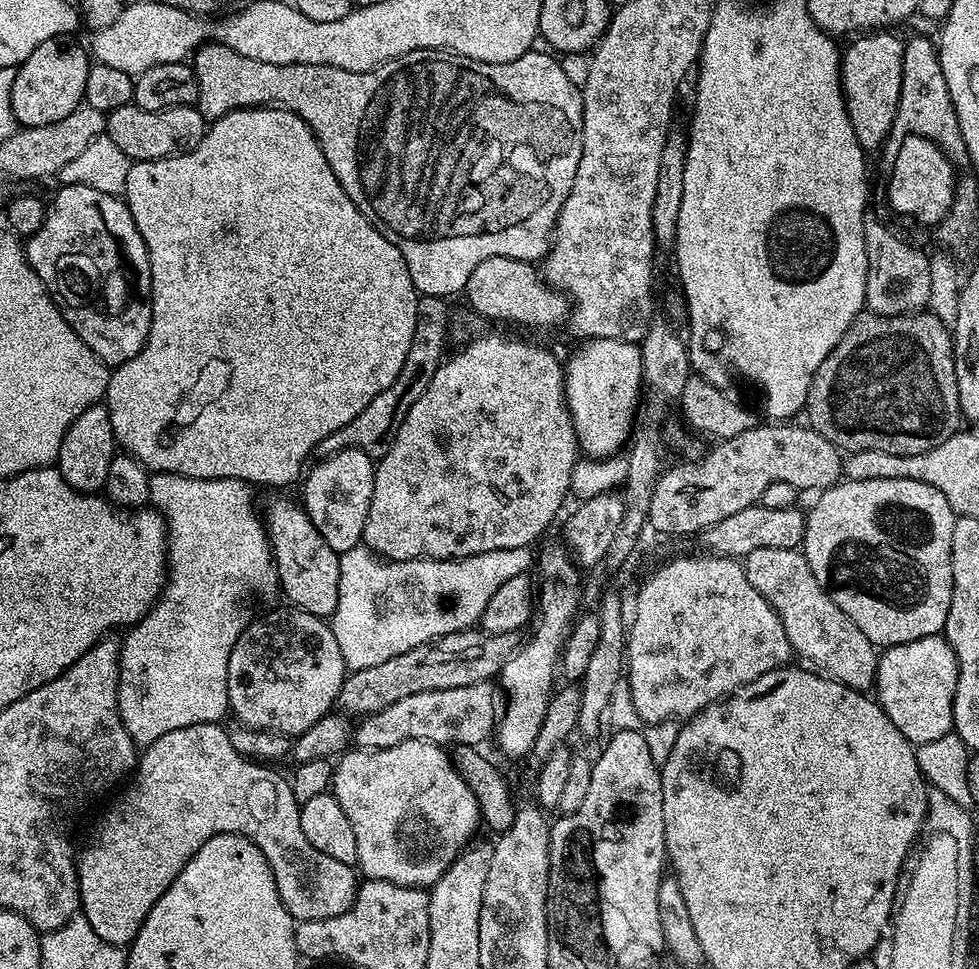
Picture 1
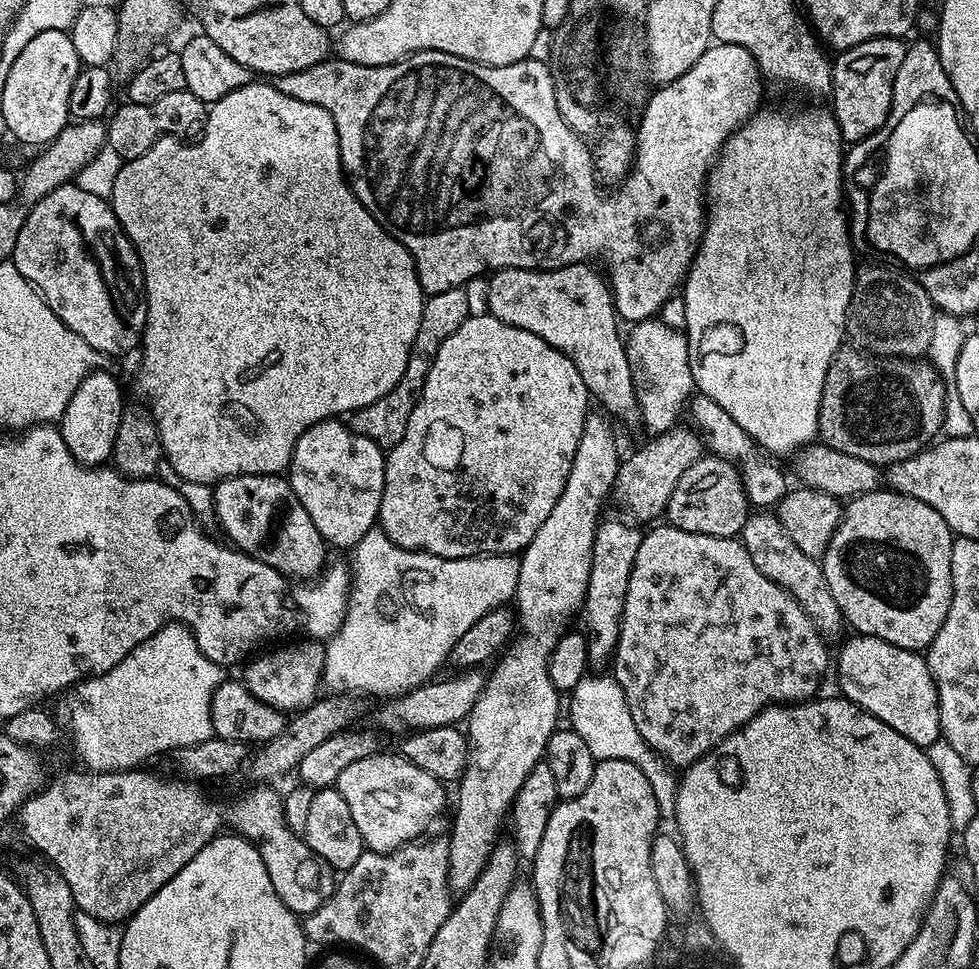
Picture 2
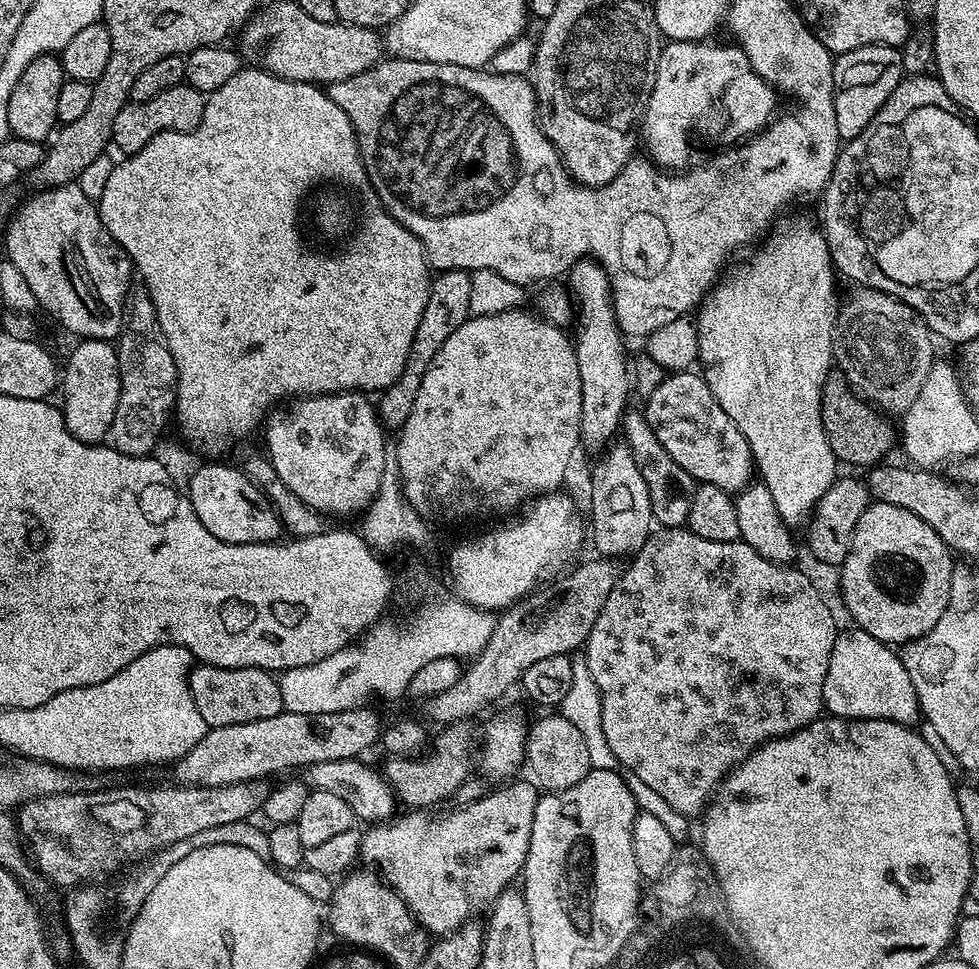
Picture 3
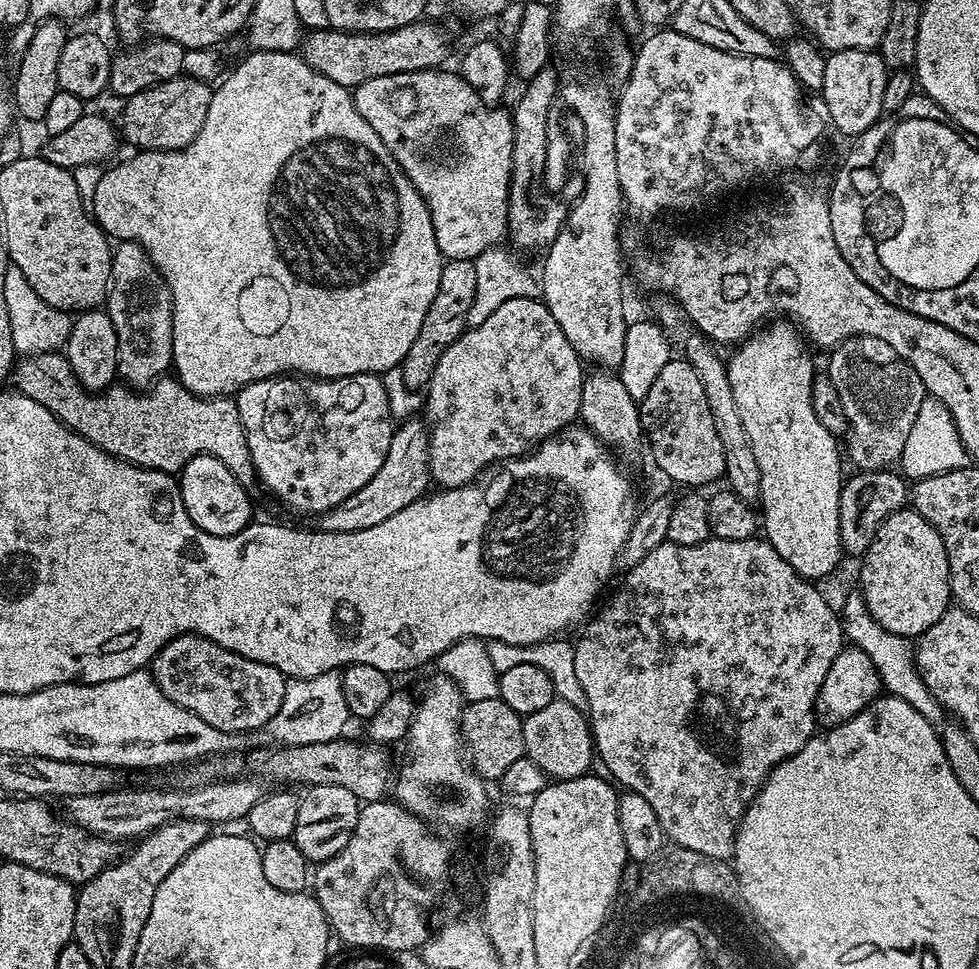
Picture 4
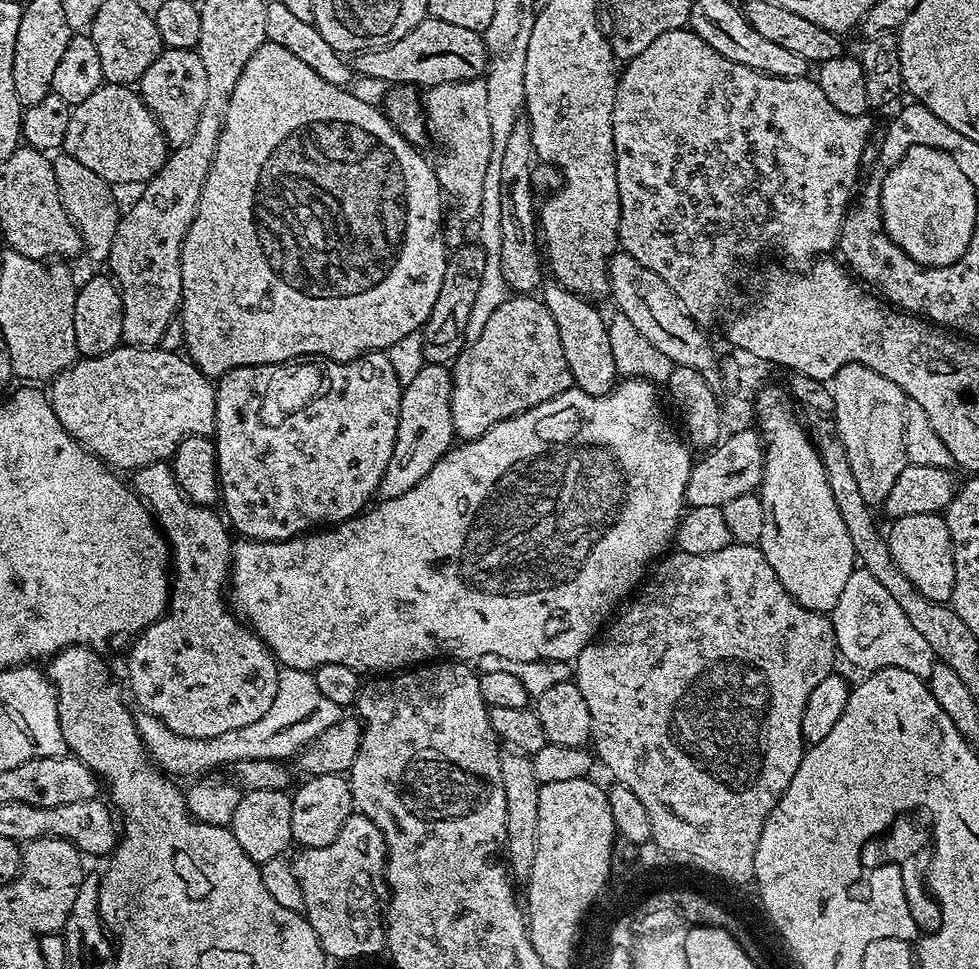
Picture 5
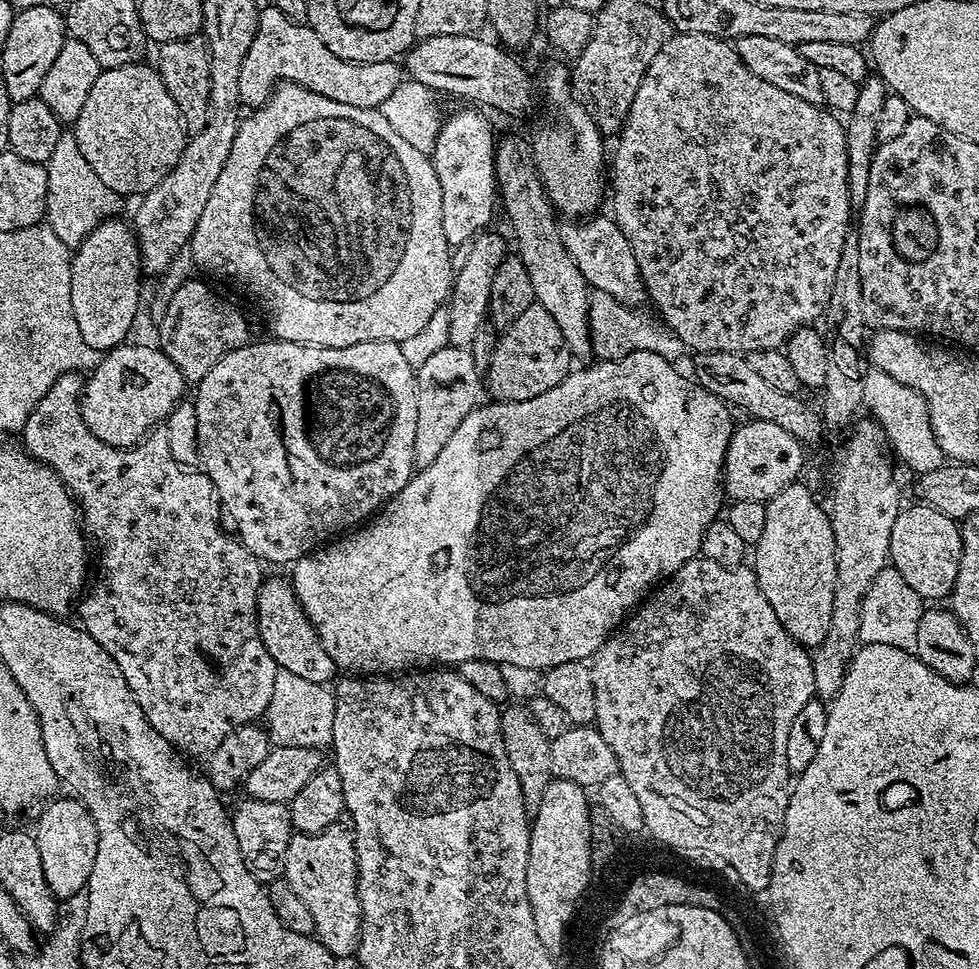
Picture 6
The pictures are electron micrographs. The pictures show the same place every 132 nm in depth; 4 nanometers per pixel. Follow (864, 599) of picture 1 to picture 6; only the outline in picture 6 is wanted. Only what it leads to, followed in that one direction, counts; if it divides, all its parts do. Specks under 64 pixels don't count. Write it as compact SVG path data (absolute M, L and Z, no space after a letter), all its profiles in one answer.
M919 502L901 507L898 518L894 518L894 530L890 530L891 567L906 578L906 582L919 596L928 602L940 602L951 597L952 587L958 578L962 558L960 524L946 514Z

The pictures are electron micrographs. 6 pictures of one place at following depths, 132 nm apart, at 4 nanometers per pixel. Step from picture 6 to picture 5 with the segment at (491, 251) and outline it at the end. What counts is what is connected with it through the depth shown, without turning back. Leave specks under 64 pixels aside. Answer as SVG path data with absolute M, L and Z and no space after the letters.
M466 242L460 248L451 249L446 262L446 274L442 277L442 290L438 290L434 310L430 310L430 318L422 329L422 354L427 363L448 366L464 351L466 322L473 309L485 265L486 254L476 242Z

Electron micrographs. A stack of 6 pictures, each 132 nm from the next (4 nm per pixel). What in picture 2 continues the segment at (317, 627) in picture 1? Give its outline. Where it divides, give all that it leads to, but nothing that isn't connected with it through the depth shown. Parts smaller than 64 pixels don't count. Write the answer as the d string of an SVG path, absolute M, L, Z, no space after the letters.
M311 638L301 641L262 656L257 655L254 658L257 659L249 664L244 677L244 683L256 698L283 712L294 712L308 707L317 697L322 684L327 649L323 643Z

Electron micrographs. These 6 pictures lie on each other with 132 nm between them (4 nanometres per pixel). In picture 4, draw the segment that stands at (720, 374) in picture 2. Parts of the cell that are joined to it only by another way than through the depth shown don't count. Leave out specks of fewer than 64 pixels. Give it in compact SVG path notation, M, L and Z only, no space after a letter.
M772 322L763 330L753 332L733 351L737 352L732 357L727 357L726 363L730 390L734 390L734 402L738 405L738 418L742 418L742 426L746 426L754 458L758 458L758 474L762 474L758 508L762 513L763 535L772 548L794 566L799 576L820 582L823 576L830 575L839 566L842 557L838 530L842 448L836 445L839 444L837 437L814 415L814 406L810 402L814 369L807 350L795 324Z

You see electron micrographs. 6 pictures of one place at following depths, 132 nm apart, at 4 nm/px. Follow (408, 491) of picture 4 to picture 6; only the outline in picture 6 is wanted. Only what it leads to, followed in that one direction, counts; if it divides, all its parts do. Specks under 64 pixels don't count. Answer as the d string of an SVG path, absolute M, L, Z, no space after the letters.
M451 346L444 347L435 351L433 355L422 364L420 368L415 369L416 374L416 409L418 410L418 422L414 426L414 465L417 469L430 466L430 462L434 462L434 458L438 458L438 454L442 454L443 448L446 446L446 442L450 442L450 437L453 436L454 430L458 430L458 426L461 422L469 416L473 408L477 407L478 401L476 400L482 396L482 375L475 368L474 358L472 357L471 347L466 348L454 348Z

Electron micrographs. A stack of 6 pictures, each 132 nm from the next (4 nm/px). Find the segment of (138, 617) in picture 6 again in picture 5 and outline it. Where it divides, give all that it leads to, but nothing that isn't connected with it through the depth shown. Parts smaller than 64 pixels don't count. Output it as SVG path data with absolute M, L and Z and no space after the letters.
M171 463L148 464L135 469L131 476L131 487L148 505L167 539L171 588L170 603L164 615L135 637L127 649L128 684L132 687L132 696L140 703L143 713L158 718L166 727L174 730L174 734L182 734L186 738L201 740L242 730L242 726L258 722L258 718L262 718L262 714L274 706L280 685L280 668L271 650L256 637L251 628L237 619L226 599L234 543L233 537L228 537L229 525L219 511L188 499L178 486Z

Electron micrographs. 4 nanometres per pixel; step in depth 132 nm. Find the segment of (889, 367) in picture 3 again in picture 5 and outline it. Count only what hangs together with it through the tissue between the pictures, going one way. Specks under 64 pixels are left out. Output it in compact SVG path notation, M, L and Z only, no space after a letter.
M861 364L842 366L831 378L830 391L836 429L842 438L846 458L850 458L850 470L854 470L858 490L868 505L883 505L890 494L890 486L894 486L898 474L902 474L904 465L909 463L904 449L904 392L890 382L890 378L882 378L882 374Z

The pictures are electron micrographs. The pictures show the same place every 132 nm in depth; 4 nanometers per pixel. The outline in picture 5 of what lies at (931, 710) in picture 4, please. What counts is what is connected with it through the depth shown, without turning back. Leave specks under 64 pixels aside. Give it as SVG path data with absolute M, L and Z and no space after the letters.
M857 567L846 578L846 586L842 586L842 594L838 594L838 602L830 613L832 629L836 635L836 646L841 657L844 656L856 668L864 668L865 673L876 672L879 668L897 668L898 670L908 670L910 674L926 678L934 670L938 663L934 650L930 650L930 642L910 626L910 618L902 614L898 602L890 598L889 592L874 579L874 574L870 574L865 568Z

